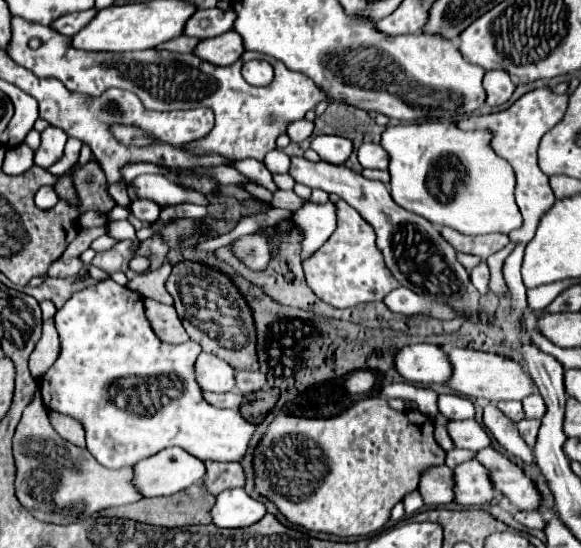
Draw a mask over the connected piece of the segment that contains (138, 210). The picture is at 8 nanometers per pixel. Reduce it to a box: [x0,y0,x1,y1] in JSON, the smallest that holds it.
[130,199,160,223]

